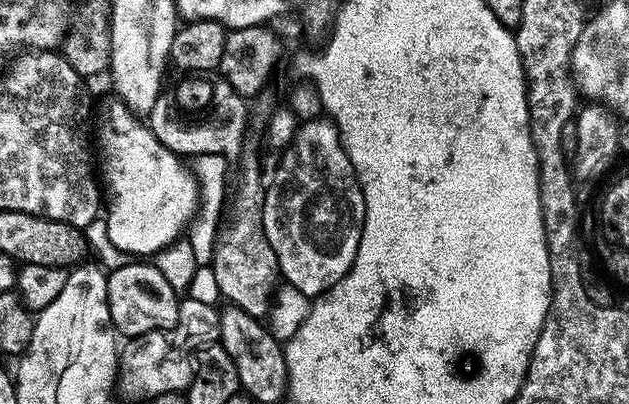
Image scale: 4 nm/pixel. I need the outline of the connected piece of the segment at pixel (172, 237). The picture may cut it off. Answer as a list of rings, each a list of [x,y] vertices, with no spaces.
[[[115,95],[98,101],[94,141],[98,146],[98,169],[107,196],[108,193],[112,196],[106,201],[111,242],[129,255],[155,255],[171,245],[185,232],[198,208],[196,178],[183,165],[185,162],[167,149],[149,126]]]

